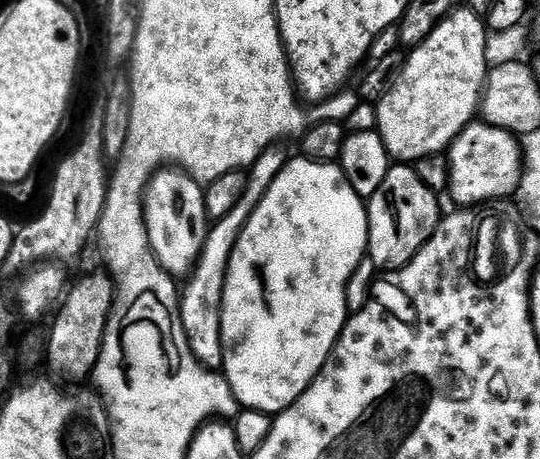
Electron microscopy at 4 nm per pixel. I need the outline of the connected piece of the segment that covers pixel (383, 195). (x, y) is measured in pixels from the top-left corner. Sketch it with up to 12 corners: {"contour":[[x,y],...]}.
{"contour":[[394,165],[369,199],[369,262],[407,267],[438,228],[439,196]]}

